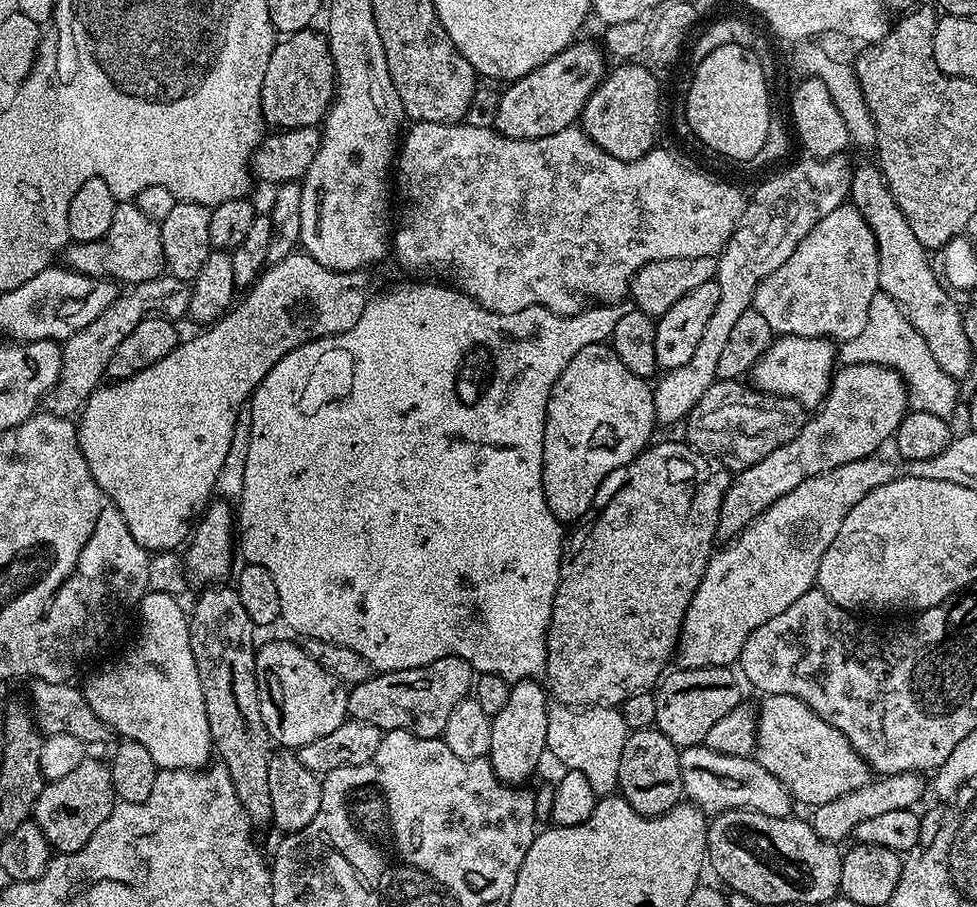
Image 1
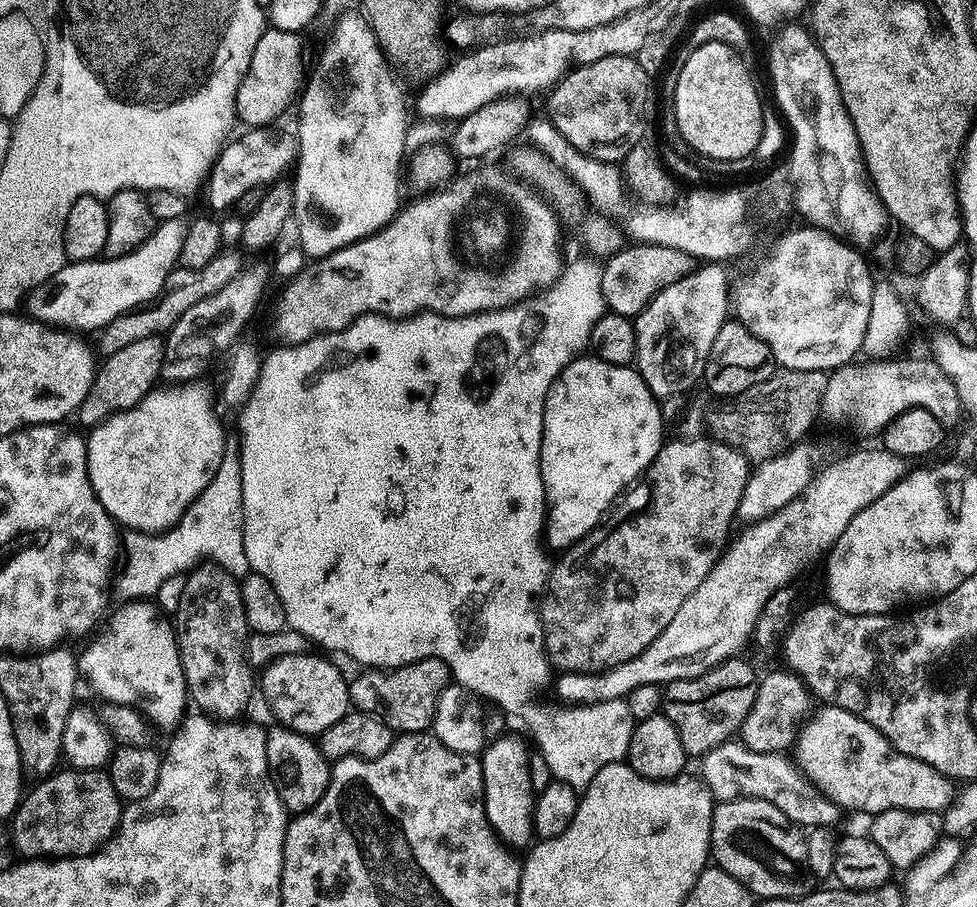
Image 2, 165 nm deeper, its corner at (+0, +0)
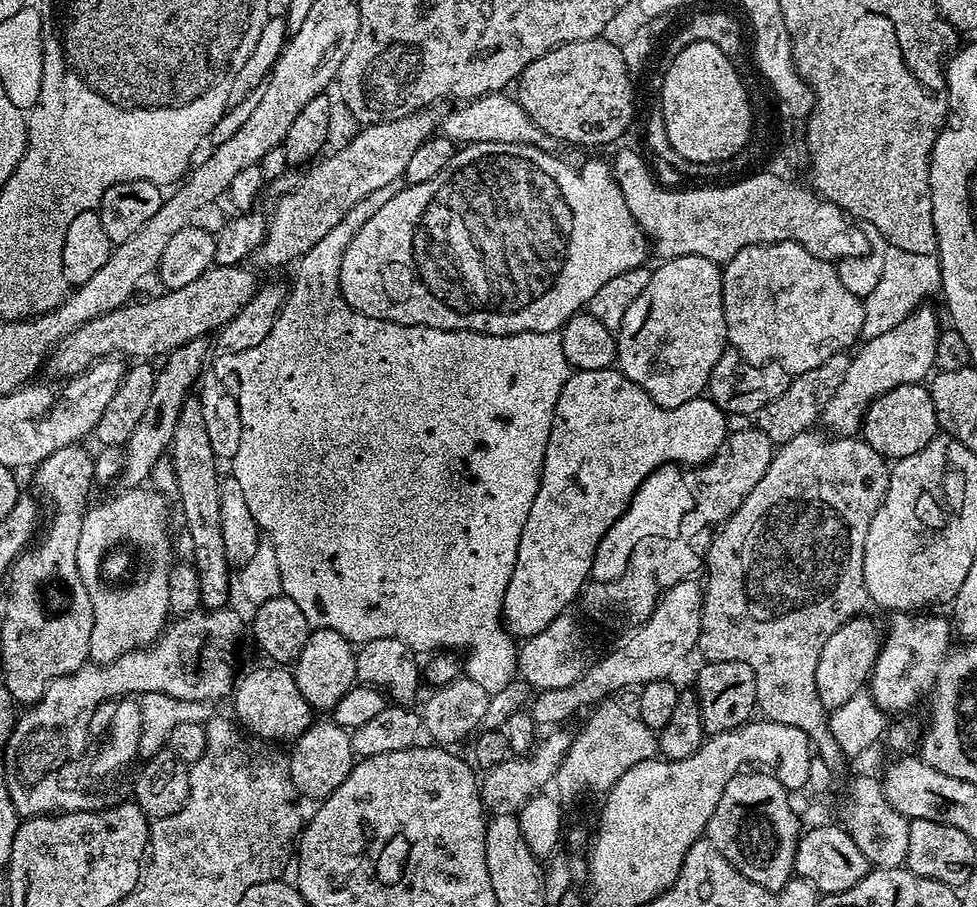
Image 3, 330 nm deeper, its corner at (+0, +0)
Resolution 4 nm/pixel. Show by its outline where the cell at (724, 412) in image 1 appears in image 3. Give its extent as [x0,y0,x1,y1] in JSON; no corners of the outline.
[755,352,849,446]

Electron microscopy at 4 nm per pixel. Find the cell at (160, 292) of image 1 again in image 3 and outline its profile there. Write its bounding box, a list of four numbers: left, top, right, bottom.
[255,110,438,268]

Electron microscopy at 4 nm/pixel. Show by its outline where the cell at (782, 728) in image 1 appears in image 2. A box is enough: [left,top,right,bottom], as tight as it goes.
[794,706,958,814]

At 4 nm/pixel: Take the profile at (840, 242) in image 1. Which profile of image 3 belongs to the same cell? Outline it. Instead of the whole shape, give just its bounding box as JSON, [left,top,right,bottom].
[724,244,864,374]

